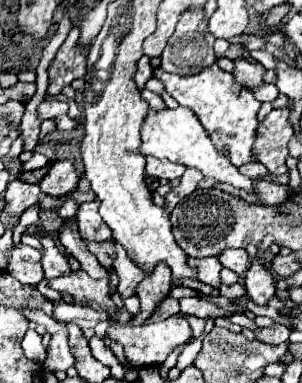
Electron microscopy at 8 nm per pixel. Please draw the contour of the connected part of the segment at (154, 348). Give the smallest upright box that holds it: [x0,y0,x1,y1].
[106,314,191,366]

